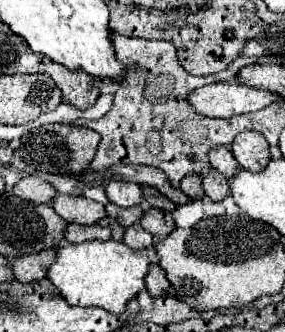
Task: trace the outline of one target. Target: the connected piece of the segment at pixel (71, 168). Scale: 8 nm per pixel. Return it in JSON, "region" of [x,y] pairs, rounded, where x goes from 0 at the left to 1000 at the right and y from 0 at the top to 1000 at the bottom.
{"region":[[[182,370],[182,377],[147,377],[147,383],[119,389],[112,401],[98,401],[98,419],[77,425],[63,467],[91,497],[105,497],[147,521],[267,527],[267,521],[288,521],[309,509],[323,473],[337,467],[344,431],[351,431],[351,413],[323,389]]]}

